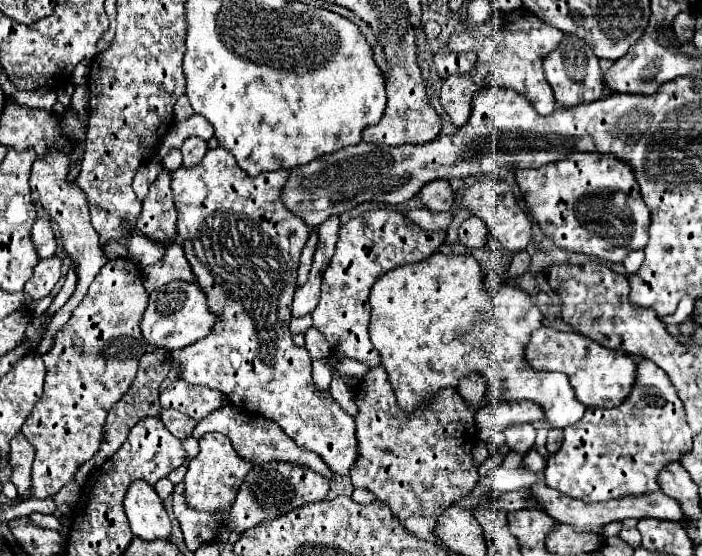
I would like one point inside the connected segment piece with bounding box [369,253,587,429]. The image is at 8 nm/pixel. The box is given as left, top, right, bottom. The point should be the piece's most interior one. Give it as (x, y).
(433, 322)

